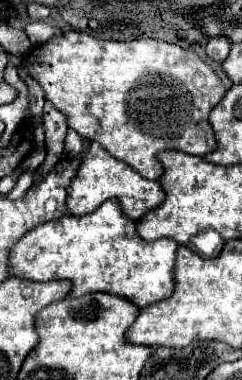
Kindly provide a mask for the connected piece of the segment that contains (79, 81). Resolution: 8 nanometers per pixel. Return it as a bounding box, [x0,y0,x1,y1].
[20,31,226,179]

